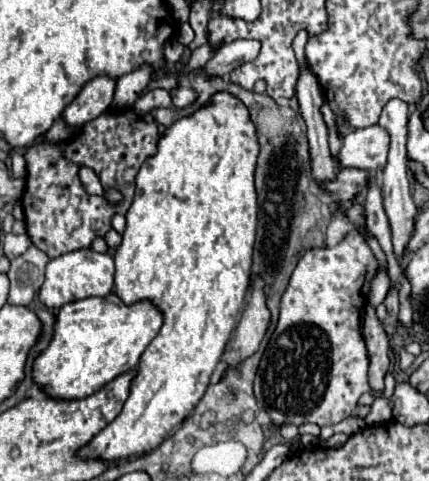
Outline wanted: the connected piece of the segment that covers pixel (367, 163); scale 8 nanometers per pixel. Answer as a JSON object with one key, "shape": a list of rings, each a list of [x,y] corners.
{"shape":[[[381,126],[353,130],[343,136],[343,146],[337,154],[341,168],[383,170],[389,152],[389,134]]]}

